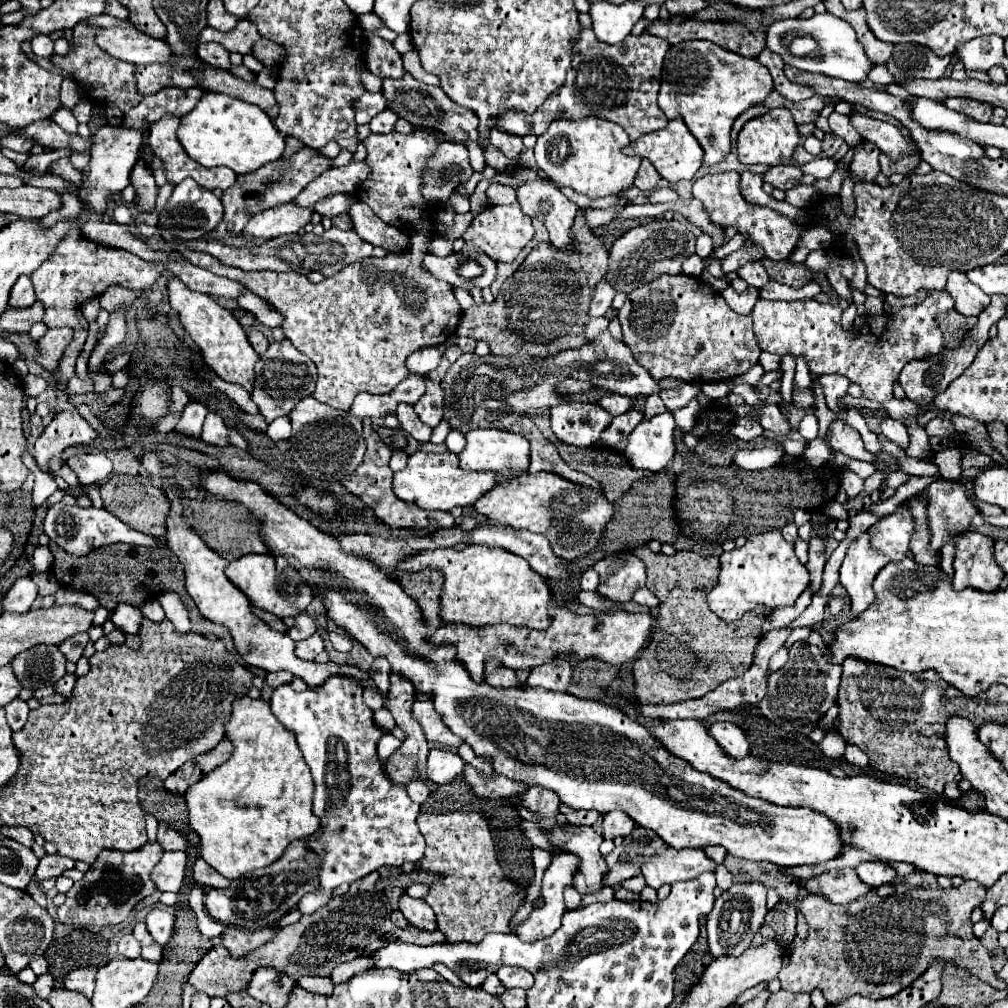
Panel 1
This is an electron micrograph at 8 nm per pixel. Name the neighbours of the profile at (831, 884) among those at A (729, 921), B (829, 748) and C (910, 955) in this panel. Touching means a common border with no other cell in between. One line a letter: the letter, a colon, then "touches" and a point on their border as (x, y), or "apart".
A: apart
B: apart
C: touches (840, 904)

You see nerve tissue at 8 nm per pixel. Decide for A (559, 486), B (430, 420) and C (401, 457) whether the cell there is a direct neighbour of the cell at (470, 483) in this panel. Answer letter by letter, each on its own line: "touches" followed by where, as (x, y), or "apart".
A: touches (486, 491)
B: apart
C: touches (404, 465)

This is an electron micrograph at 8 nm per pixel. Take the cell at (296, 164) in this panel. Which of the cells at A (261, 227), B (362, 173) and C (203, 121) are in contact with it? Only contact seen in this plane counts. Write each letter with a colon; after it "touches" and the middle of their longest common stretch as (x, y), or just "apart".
A: touches (263, 210)
B: touches (312, 180)
C: touches (260, 167)

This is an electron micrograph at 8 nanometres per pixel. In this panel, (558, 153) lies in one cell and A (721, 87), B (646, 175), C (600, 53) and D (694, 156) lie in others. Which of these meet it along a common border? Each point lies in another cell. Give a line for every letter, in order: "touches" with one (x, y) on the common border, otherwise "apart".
A: apart
B: touches (637, 171)
C: touches (586, 118)
D: touches (636, 154)

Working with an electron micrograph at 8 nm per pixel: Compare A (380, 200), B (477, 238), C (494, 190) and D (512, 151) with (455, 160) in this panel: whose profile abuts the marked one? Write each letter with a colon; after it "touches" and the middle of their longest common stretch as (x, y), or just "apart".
A: touches (423, 178)
B: apart
C: apart
D: apart

